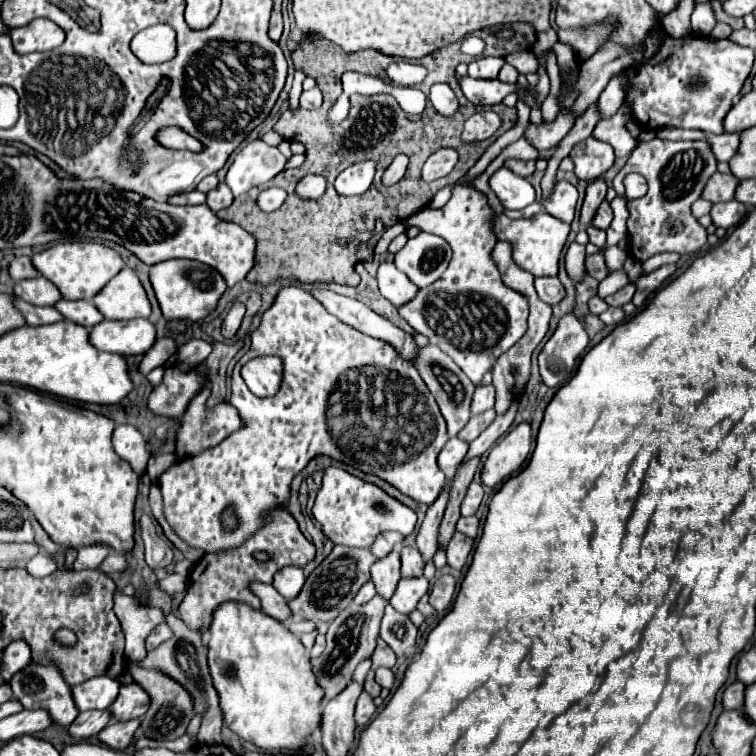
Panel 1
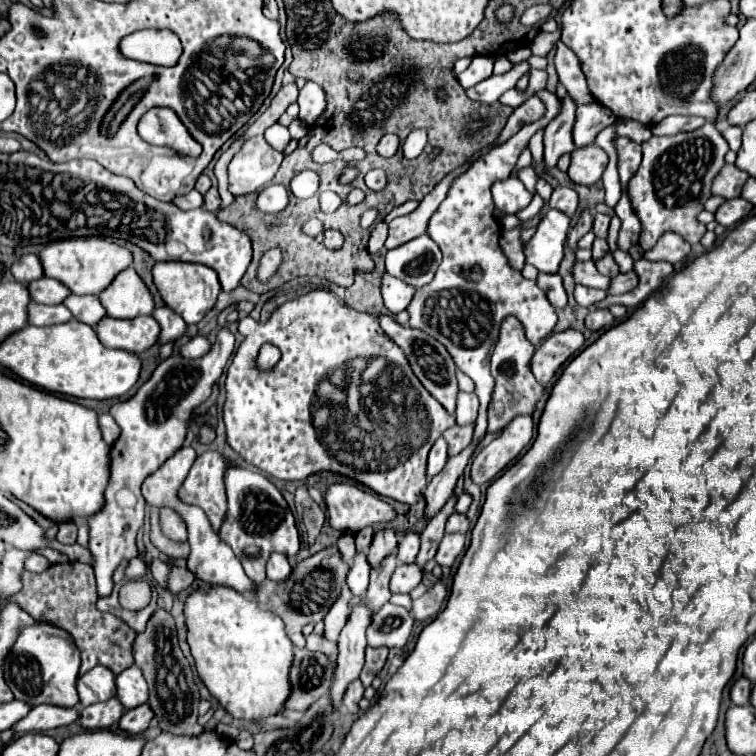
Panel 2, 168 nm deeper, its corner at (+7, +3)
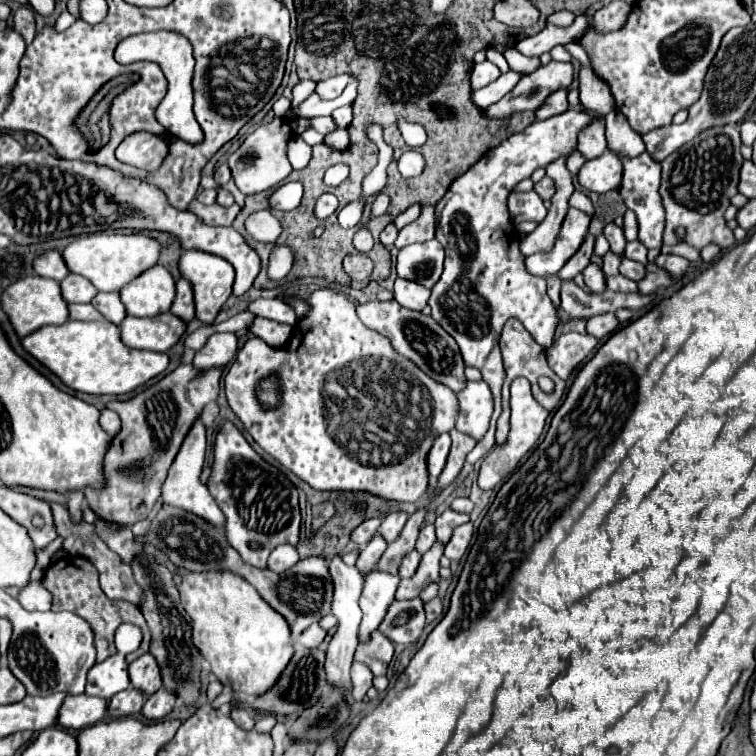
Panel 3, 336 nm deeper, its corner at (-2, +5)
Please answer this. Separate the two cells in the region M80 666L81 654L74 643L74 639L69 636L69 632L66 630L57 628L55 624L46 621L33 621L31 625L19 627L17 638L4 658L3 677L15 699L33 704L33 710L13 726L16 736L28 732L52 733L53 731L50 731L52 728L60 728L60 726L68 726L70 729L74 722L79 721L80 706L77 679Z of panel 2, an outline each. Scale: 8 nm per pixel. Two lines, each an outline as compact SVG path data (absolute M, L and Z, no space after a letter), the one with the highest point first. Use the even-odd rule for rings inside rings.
M33 621L31 625L19 627L17 638L12 643L12 647L9 648L2 665L4 680L12 694L14 694L15 699L33 704L33 707L40 704L55 704L64 708L79 706L77 679L80 666L81 654L74 643L74 639L69 636L69 632L46 621Z
M40 704L17 722L13 726L13 731L19 736L28 732L52 733L52 728L60 726L68 726L70 729L74 722L79 721L79 709L80 706L64 708L55 704Z

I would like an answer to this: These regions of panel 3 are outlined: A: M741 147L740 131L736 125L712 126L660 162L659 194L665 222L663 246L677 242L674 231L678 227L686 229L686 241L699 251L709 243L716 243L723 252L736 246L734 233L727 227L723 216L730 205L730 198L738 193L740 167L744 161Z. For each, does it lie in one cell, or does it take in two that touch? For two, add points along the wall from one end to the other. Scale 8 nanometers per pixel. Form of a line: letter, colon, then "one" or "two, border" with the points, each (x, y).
A: one

